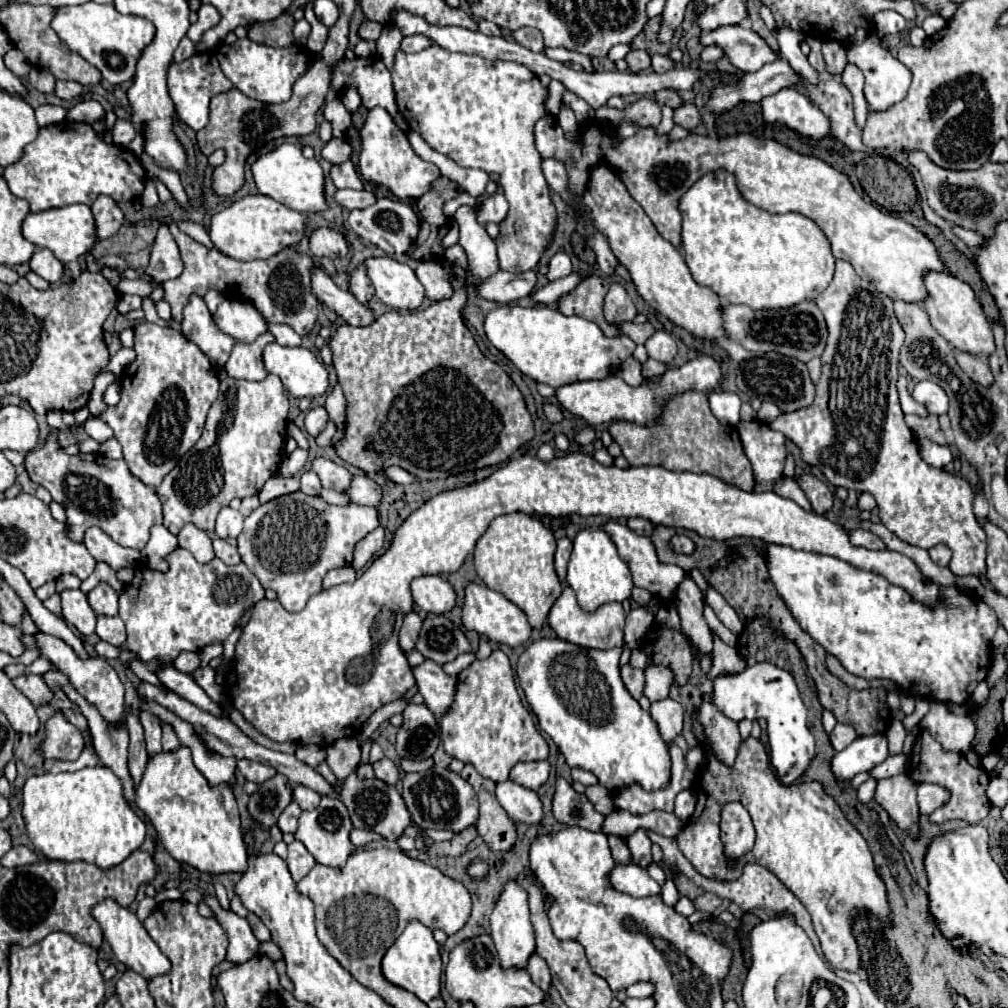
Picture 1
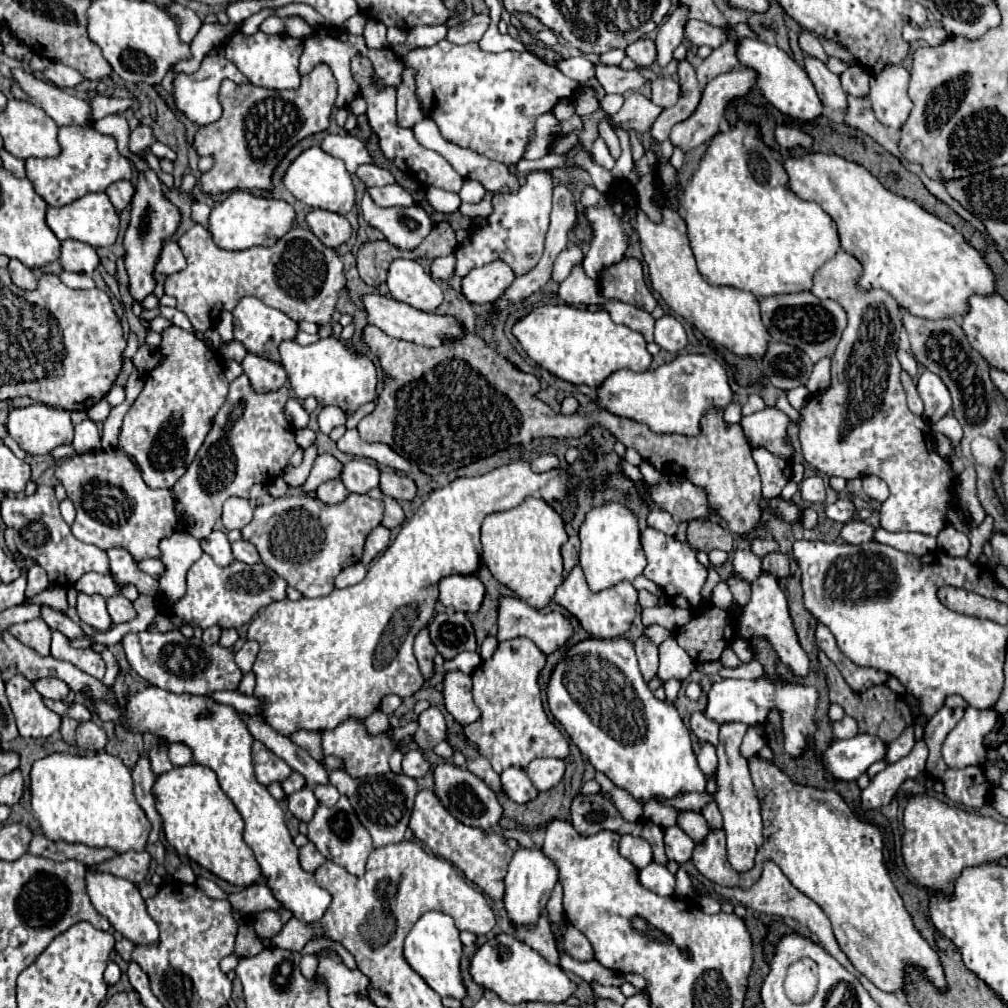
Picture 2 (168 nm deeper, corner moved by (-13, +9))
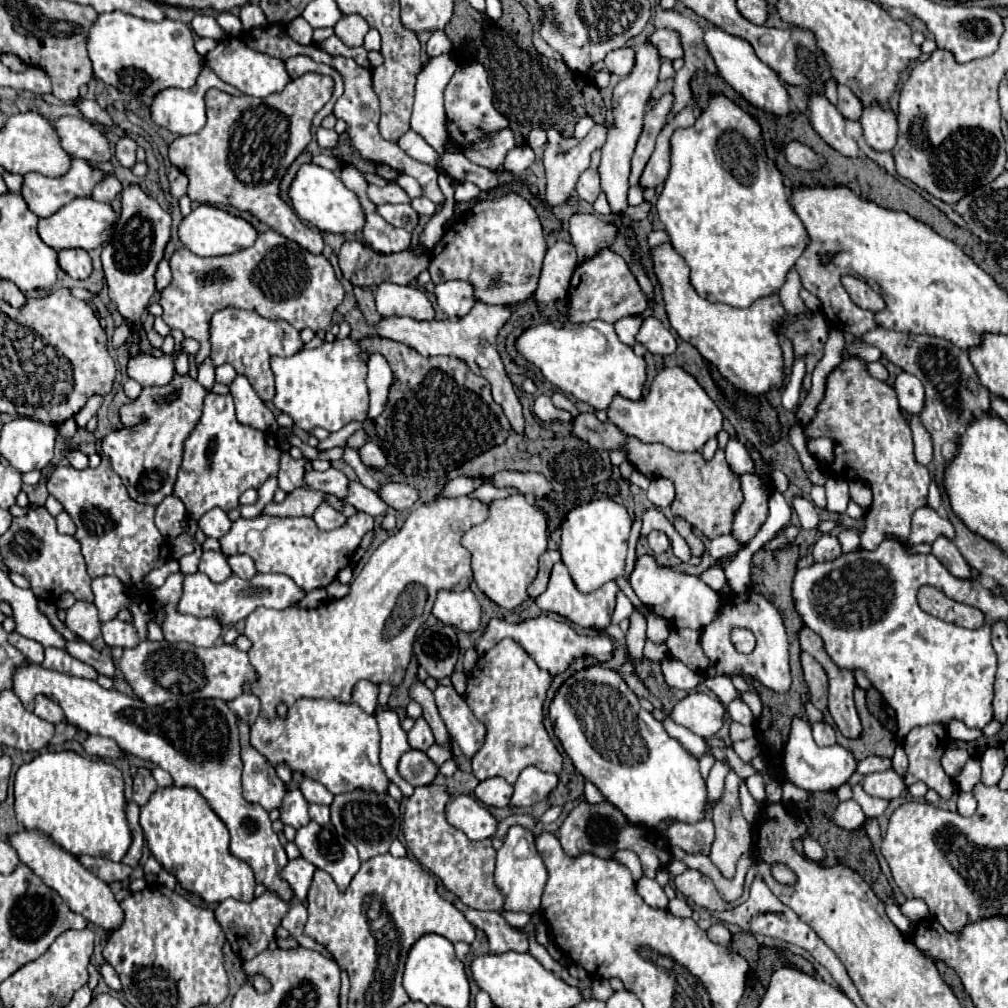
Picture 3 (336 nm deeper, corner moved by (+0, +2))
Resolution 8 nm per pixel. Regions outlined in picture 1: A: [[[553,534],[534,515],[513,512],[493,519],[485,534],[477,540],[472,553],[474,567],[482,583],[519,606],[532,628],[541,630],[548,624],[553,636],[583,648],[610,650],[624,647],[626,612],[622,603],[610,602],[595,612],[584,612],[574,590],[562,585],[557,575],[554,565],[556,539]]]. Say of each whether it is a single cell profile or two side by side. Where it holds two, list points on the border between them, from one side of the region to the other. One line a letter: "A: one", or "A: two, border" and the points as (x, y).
A: two, border (564, 585), (548, 611), (546, 617), (548, 623)

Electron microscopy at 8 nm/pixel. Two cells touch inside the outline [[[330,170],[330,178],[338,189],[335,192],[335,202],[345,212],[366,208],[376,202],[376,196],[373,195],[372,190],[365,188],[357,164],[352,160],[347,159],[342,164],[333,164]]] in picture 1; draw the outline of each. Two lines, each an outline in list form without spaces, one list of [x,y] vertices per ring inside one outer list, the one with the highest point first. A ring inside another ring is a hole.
[[[347,159],[342,164],[333,164],[330,170],[330,178],[337,189],[365,189],[365,182],[358,173],[357,164],[352,160]]]
[[[366,188],[364,190],[338,189],[334,199],[345,212],[366,208],[376,202],[376,196],[373,195],[372,190]]]

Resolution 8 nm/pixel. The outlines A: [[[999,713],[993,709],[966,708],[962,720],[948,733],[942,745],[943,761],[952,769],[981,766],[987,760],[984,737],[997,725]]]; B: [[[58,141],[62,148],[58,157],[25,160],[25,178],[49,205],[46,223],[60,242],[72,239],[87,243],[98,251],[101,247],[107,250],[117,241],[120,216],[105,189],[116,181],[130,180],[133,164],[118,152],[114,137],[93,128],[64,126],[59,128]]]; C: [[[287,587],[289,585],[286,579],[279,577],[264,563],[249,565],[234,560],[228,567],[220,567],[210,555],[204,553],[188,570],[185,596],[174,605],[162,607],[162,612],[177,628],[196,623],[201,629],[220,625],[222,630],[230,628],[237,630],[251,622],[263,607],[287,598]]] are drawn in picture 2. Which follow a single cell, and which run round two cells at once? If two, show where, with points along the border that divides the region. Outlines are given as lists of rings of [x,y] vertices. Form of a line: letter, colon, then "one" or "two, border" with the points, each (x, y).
A: one
B: two, border (104, 192), (86, 192), (62, 206), (49, 206)
C: one

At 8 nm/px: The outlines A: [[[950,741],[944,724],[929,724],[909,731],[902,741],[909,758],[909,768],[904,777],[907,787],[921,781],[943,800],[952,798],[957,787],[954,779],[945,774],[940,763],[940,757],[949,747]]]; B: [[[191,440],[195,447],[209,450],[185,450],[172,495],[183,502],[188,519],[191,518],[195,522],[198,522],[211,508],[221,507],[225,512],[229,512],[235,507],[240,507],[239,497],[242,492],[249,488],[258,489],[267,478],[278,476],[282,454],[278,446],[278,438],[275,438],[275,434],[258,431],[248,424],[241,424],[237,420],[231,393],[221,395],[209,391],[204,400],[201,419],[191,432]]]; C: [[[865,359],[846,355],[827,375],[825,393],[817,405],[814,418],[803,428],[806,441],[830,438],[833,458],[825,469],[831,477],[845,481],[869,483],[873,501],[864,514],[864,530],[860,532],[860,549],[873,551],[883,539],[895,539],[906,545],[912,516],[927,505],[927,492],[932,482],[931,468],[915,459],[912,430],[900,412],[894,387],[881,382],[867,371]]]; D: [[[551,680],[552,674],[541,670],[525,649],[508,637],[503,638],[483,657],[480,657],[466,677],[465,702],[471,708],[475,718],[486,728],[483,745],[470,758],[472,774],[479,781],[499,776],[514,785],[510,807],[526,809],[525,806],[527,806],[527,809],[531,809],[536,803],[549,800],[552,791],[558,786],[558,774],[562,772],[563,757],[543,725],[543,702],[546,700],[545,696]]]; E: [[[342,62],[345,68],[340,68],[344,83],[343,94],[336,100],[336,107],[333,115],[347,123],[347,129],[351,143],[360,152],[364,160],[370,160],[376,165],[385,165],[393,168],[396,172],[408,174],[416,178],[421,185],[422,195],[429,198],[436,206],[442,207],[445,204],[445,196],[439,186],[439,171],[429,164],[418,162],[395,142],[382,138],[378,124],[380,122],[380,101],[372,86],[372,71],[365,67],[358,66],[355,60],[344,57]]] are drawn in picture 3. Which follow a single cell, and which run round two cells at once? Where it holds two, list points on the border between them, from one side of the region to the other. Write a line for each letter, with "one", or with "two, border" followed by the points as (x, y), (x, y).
A: one
B: one
C: one
D: two, border (557, 775), (554, 772), (543, 771), (538, 767), (528, 765), (518, 774), (514, 784)
E: one

